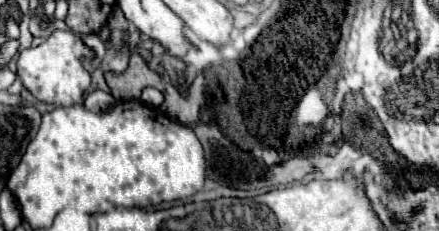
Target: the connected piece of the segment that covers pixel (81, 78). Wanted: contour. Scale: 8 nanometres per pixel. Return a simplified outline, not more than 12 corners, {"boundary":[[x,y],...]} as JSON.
{"boundary":[[71,31],[21,51],[17,75],[41,103],[81,103],[91,85]]}

